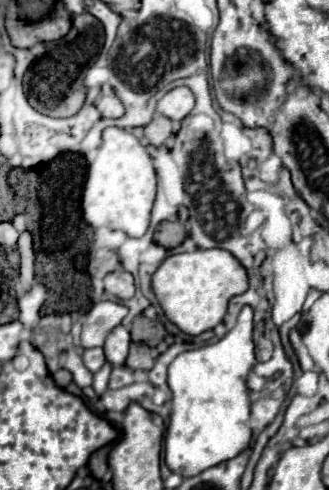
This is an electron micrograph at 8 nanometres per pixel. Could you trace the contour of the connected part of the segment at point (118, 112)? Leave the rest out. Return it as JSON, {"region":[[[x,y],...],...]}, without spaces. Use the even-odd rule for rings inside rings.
{"region":[[[116,95],[98,97],[96,107],[102,113],[102,117],[122,117],[124,115],[124,107],[122,107],[122,103],[120,103],[120,99]]]}

